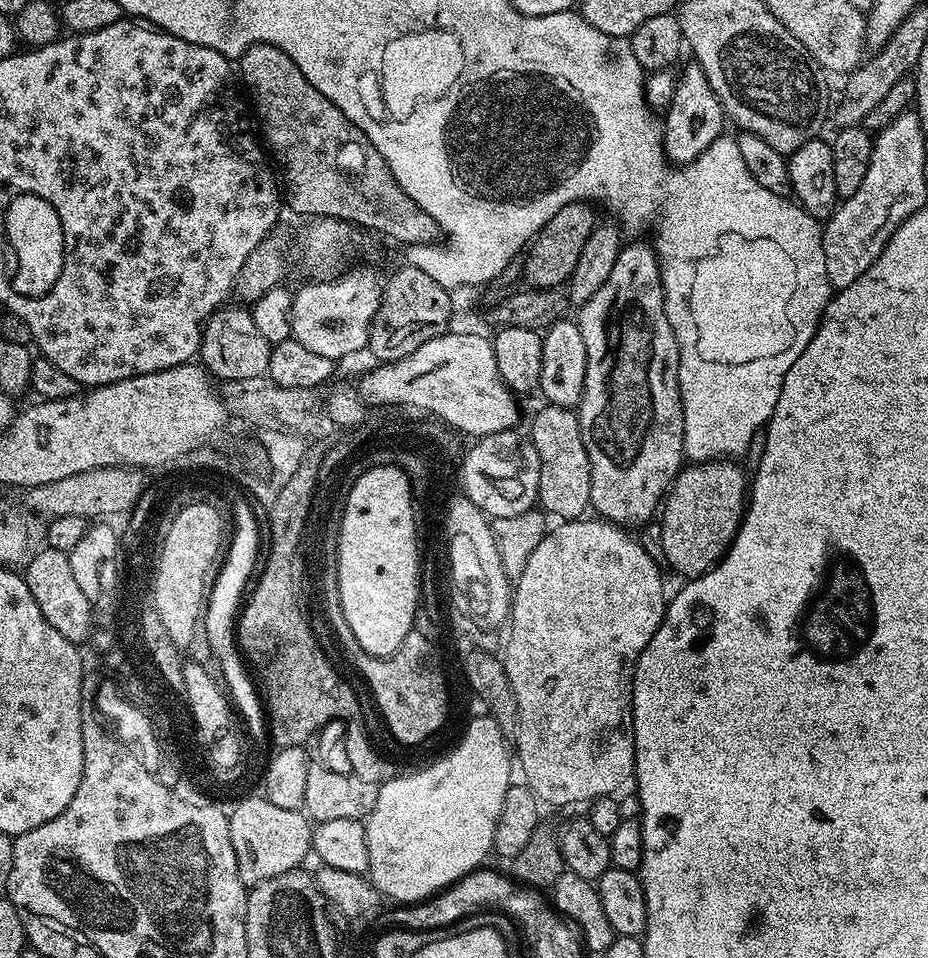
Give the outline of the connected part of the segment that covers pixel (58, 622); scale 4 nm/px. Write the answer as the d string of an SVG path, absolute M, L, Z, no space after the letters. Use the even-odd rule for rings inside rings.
M44 546L31 562L23 565L22 575L34 602L38 602L38 610L42 610L42 618L46 618L62 638L77 646L83 645L83 640L85 643L92 634L92 610L85 592L74 579L67 552Z

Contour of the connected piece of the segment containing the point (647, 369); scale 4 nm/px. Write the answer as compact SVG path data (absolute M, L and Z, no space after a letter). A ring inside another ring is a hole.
M625 243L618 254L618 262L614 262L614 270L610 270L610 278L606 278L606 282L602 282L602 286L598 286L598 290L594 290L594 294L584 303L579 312L578 323L582 342L586 342L586 382L584 383L584 393L578 405L578 415L582 430L582 442L586 446L586 454L590 458L590 470L592 471L590 508L597 517L606 519L612 524L643 526L657 515L658 505L667 497L668 490L672 487L672 481L680 475L682 465L686 460L684 454L684 407L680 401L680 383L678 382L680 351L674 330L666 318L664 287L660 281L660 263L656 261L655 247L651 243Z

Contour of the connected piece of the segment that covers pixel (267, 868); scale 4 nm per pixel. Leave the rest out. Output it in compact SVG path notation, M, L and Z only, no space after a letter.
M248 794L230 808L228 817L230 842L238 862L238 874L244 887L251 890L257 884L270 882L278 874L295 872L312 852L314 824L303 811L282 810L262 794Z

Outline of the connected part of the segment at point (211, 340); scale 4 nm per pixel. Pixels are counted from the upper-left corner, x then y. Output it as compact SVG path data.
M228 307L217 308L207 324L204 325L204 337L198 353L199 363L203 364L209 377L220 382L258 378L265 375L270 366L273 344L262 334L262 330L254 322L251 311L247 307Z

